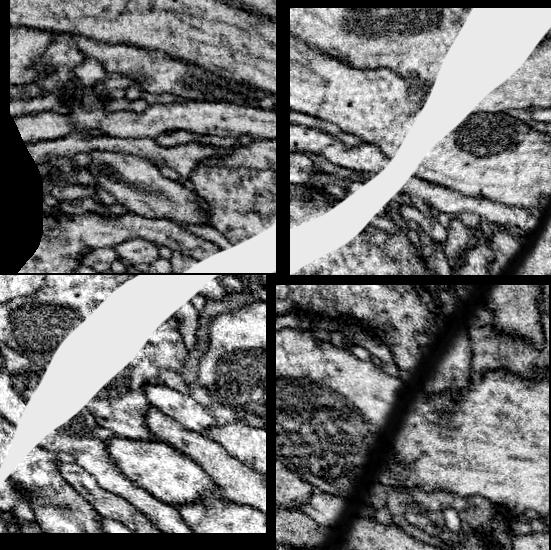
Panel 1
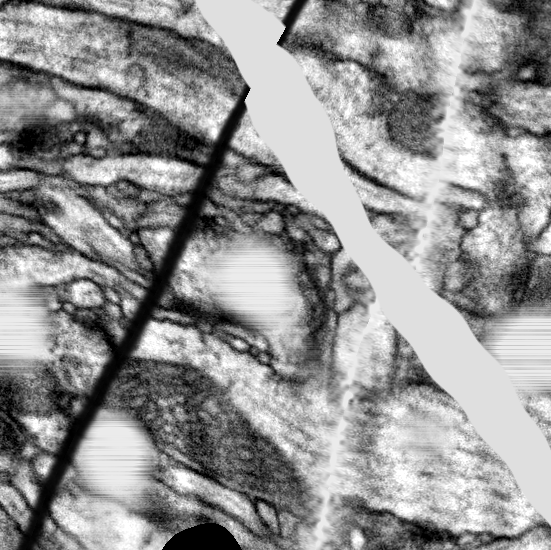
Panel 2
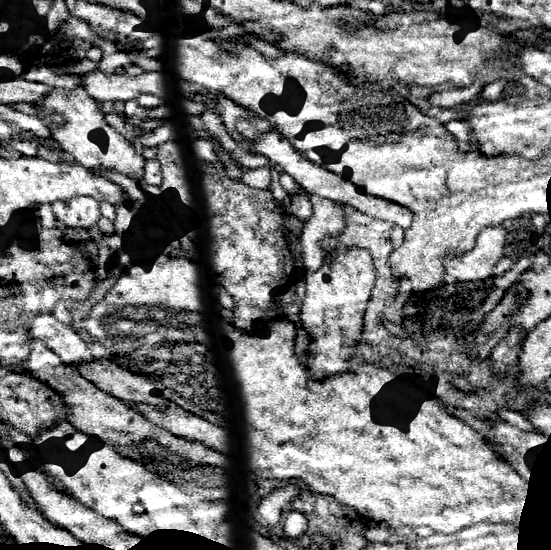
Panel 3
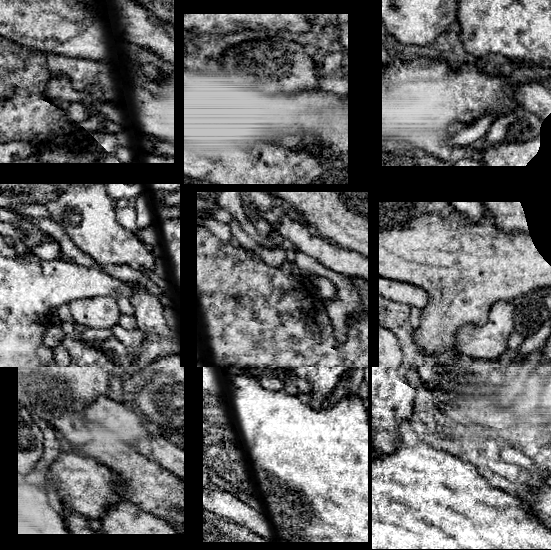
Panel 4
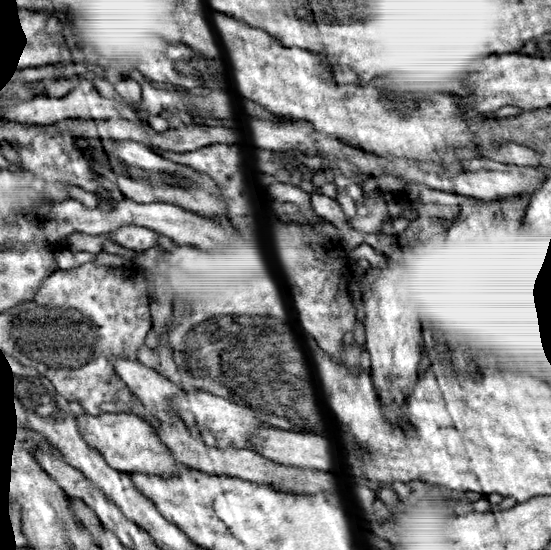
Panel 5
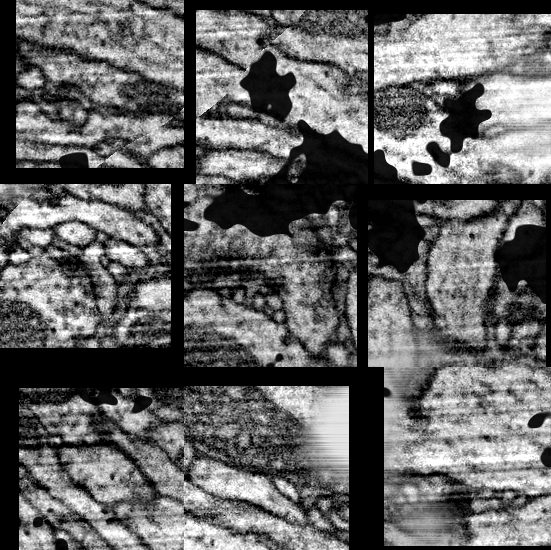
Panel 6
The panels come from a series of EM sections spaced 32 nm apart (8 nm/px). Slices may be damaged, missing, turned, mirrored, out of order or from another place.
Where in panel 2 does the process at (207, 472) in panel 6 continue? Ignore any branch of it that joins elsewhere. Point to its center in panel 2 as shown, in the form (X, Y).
(190, 484)

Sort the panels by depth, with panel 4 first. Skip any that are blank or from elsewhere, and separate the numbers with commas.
4, 3, 2, 1, 6, 5

